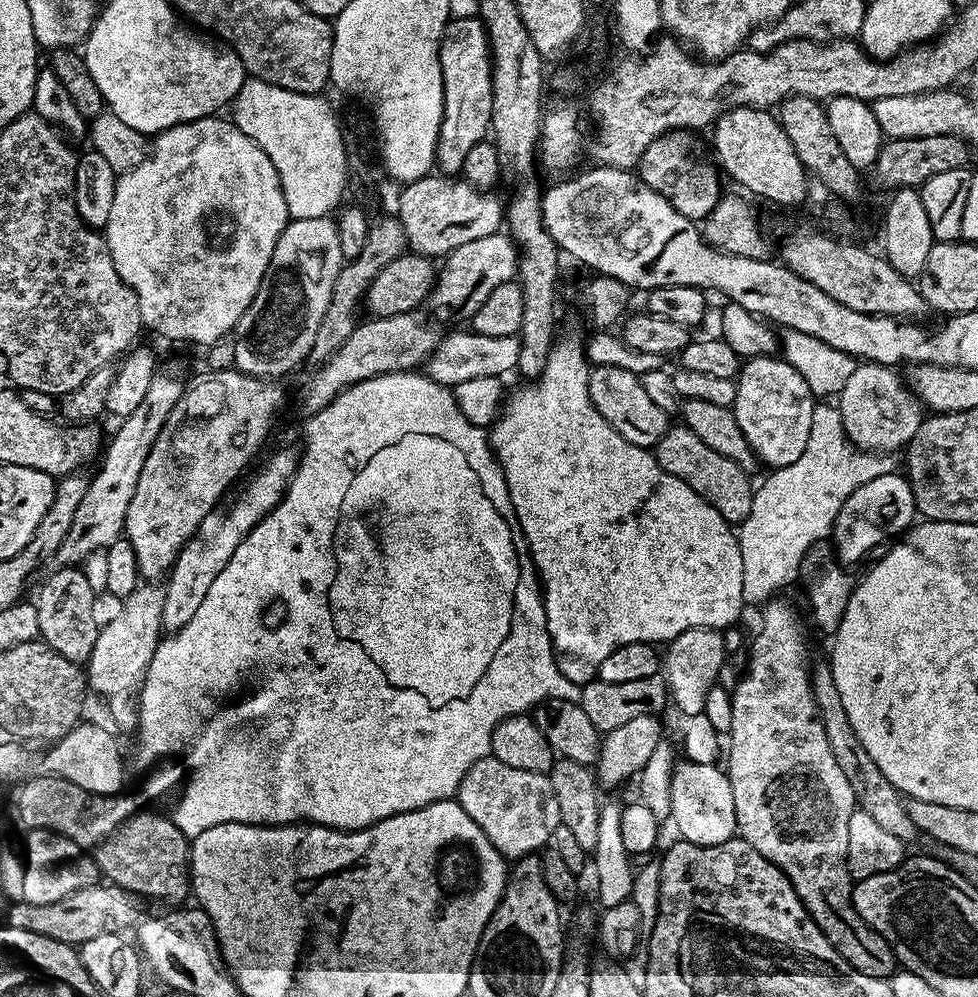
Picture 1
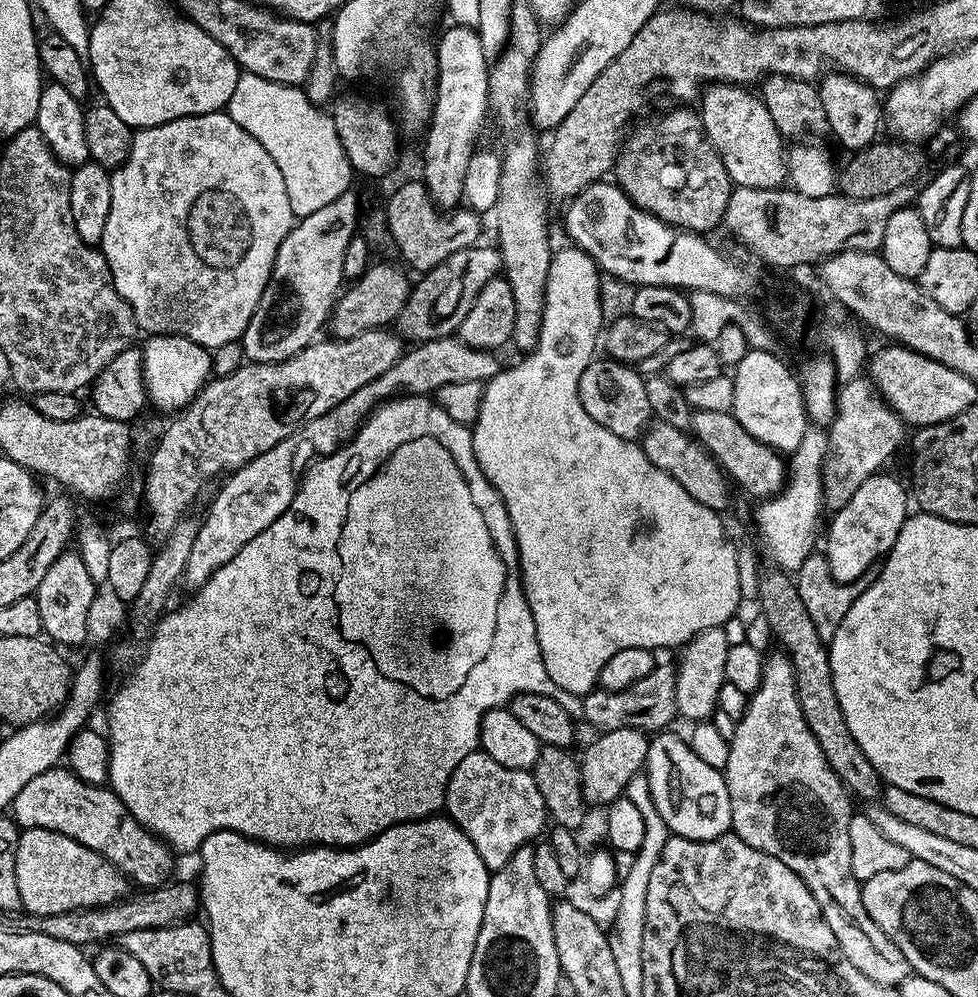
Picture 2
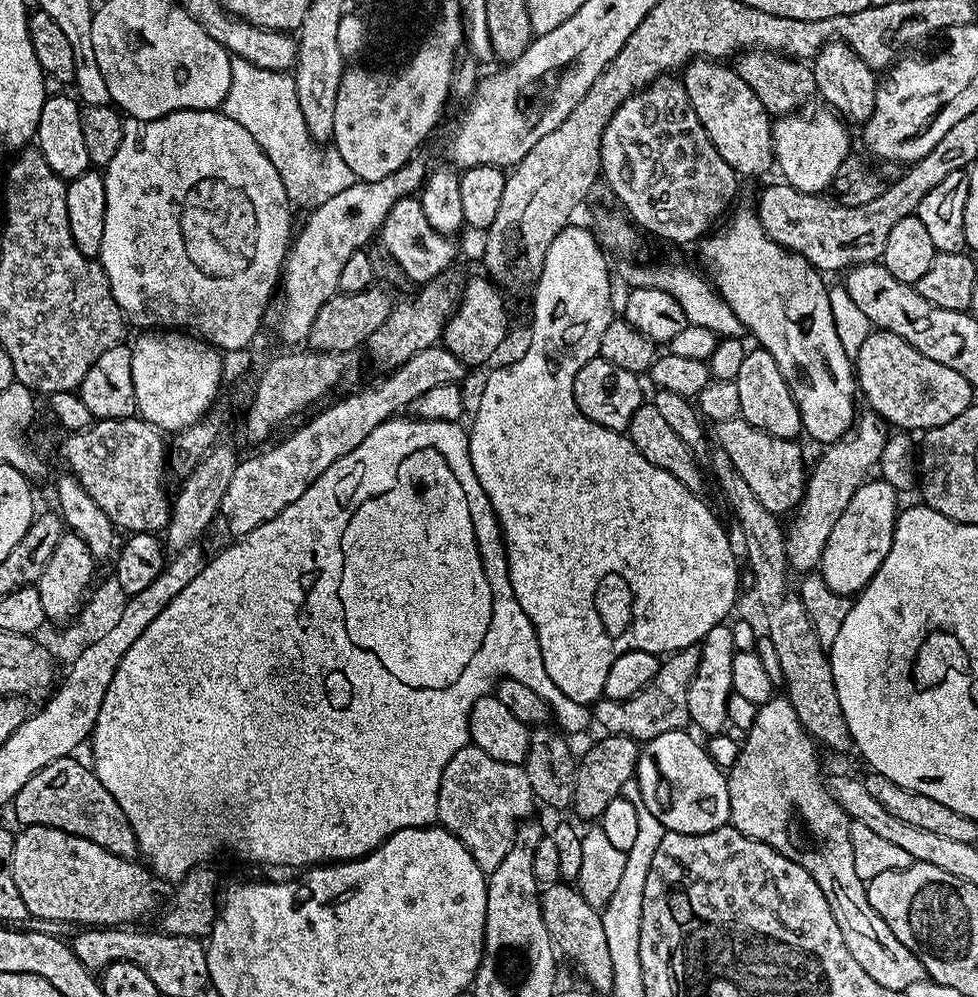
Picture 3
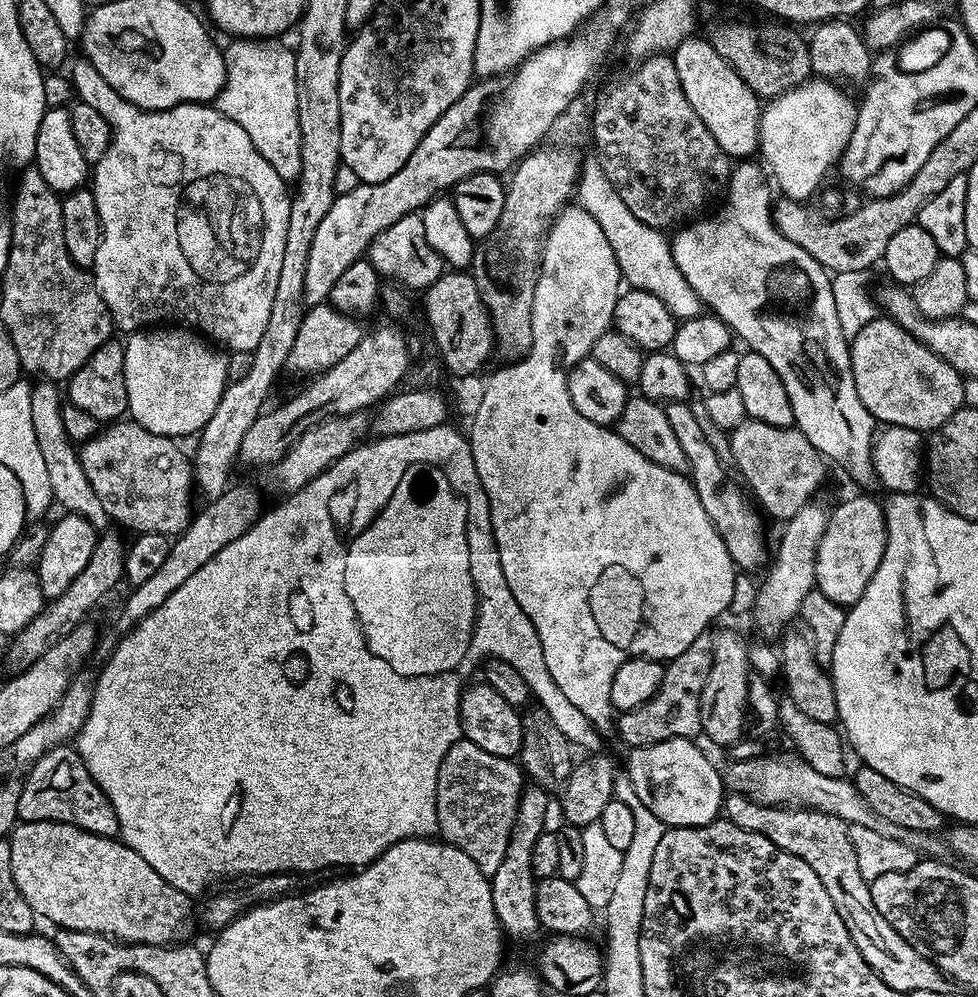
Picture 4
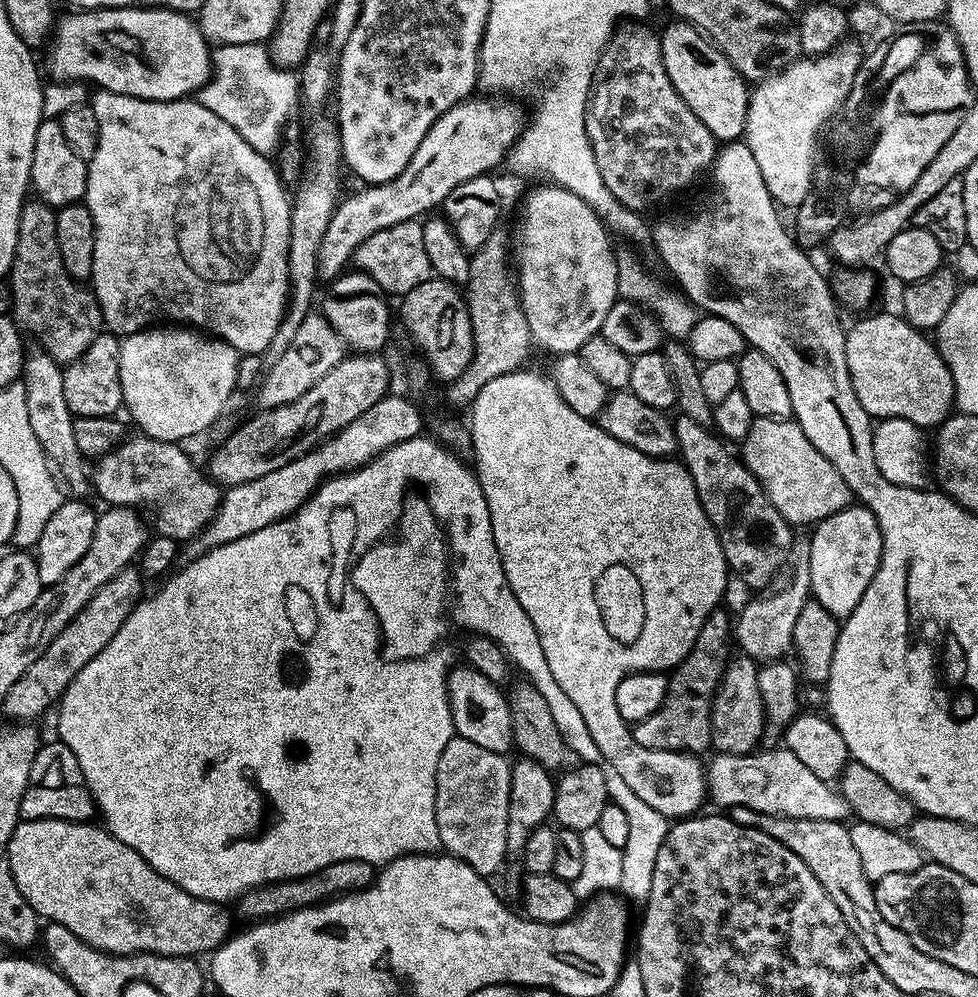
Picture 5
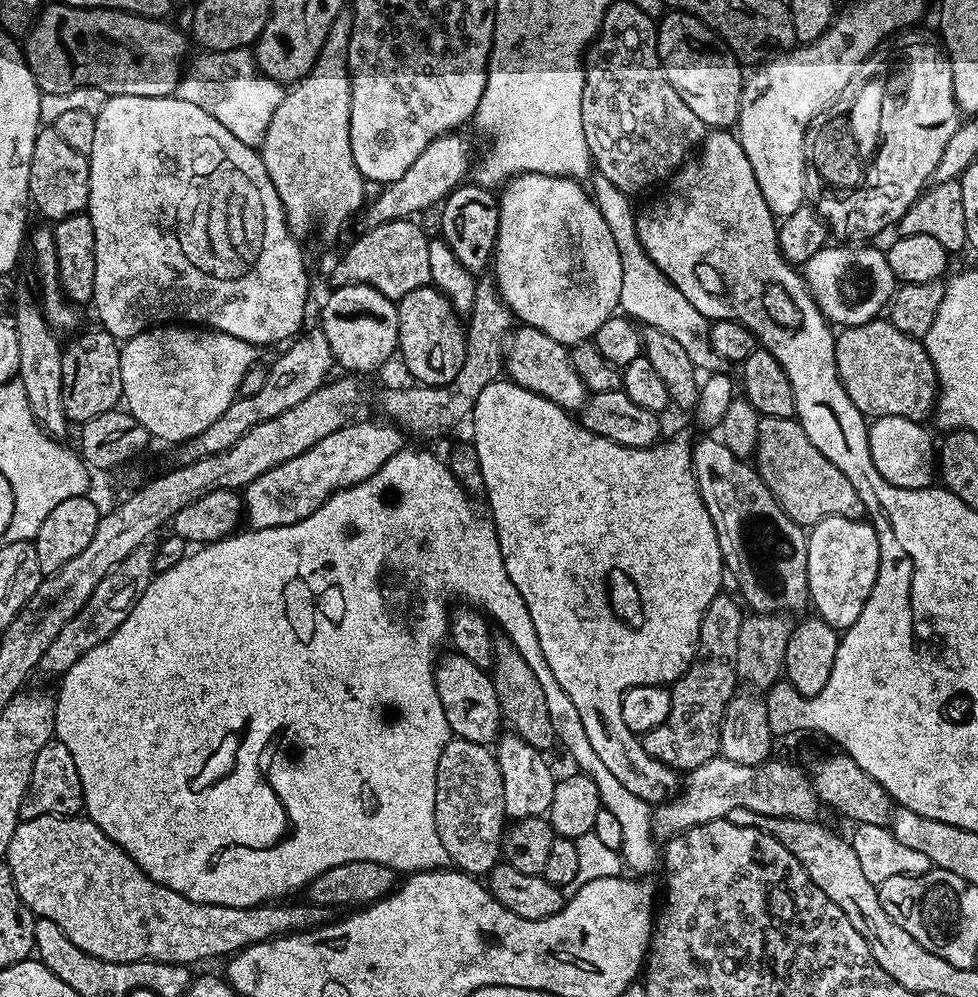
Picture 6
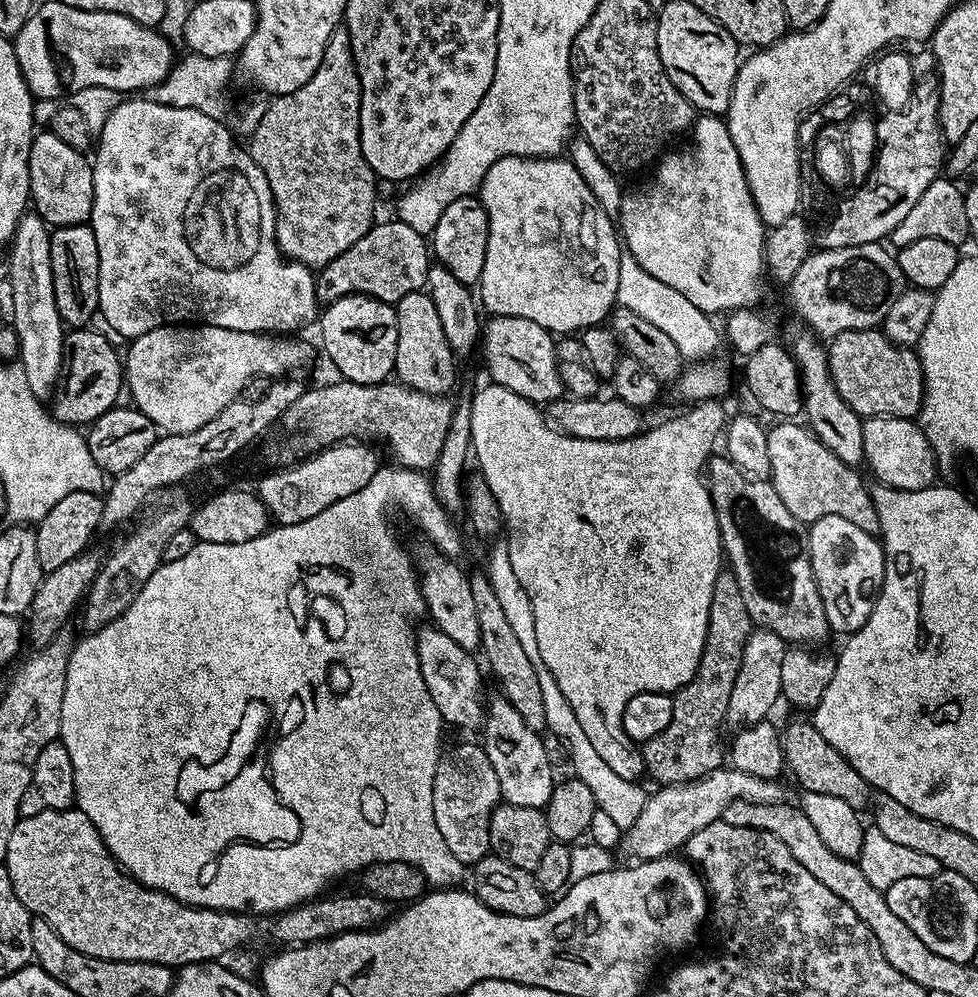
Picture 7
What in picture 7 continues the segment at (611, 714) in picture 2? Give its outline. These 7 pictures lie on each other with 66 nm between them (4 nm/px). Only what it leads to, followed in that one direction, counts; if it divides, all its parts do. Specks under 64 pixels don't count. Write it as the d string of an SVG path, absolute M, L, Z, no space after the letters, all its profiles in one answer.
M730 570L720 571L714 582L706 642L698 670L692 681L672 696L670 726L642 744L644 771L657 780L657 785L694 782L725 763L725 753L724 756L720 753L720 727L725 727L734 678L738 678L742 666L742 650L753 631L746 602L742 602L742 590L738 590L738 578Z

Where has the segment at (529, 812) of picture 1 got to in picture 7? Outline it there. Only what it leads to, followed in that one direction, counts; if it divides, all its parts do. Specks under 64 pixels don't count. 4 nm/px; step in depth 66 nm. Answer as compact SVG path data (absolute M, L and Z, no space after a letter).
M479 743L460 744L441 755L434 770L434 822L438 822L438 834L458 862L471 866L489 855L490 818L501 800L498 774L494 774L494 766L490 766L490 758Z

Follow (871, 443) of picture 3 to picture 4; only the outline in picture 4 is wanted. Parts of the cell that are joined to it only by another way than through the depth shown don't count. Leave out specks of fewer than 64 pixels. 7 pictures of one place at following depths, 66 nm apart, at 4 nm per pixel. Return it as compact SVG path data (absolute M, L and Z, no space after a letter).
M816 503L802 505L798 514L794 514L794 518L783 521L781 528L784 529L780 532L780 545L777 546L776 552L774 548L772 569L756 592L756 624L768 636L775 637L781 630L787 629L791 625L788 623L795 621L800 615L802 598L806 598L806 594L816 588L818 542L822 540L822 534L826 534L829 513L827 507L823 508Z

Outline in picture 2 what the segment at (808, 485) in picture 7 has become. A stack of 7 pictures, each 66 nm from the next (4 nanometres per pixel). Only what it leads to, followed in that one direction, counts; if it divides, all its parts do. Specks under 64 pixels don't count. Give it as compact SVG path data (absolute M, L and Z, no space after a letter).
M693 411L690 432L699 440L701 446L719 462L721 468L727 473L729 481L737 489L740 487L742 491L749 492L749 494L744 493L749 497L767 498L776 495L784 487L786 479L785 457L770 446L758 442L758 438L746 434L746 430L742 430L742 422L738 422L738 418L733 416L731 412Z

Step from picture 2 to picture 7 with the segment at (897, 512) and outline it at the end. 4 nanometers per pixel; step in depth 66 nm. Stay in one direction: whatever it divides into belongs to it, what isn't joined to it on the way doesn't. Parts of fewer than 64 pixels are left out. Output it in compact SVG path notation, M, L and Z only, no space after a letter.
M827 516L808 528L808 549L818 594L824 603L829 629L851 634L870 618L884 581L884 546L873 533L858 530L846 518Z

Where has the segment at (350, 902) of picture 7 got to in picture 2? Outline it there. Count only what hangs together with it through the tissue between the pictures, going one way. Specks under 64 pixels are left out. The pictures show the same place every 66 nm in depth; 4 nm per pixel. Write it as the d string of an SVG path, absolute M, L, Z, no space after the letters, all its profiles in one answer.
M25 828L16 845L14 879L18 882L20 906L33 916L66 914L79 908L101 908L125 895L124 873L94 850L45 828Z

